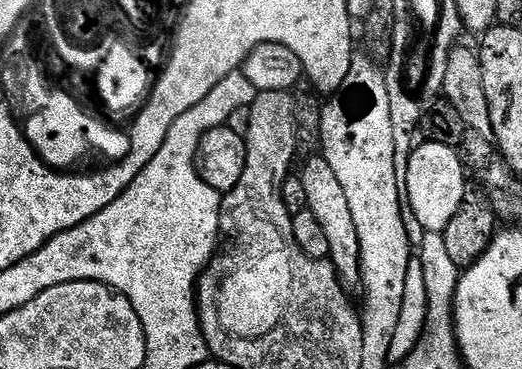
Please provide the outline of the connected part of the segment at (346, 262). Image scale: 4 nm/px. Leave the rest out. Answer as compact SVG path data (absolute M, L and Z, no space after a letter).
M311 155L303 165L301 176L305 183L307 209L317 215L317 223L321 223L321 231L329 238L329 260L339 273L339 281L348 290L358 290L361 285L361 243L357 239L357 226L353 224L353 215L349 211L349 203L345 199L345 191L337 180L333 167L321 155Z

